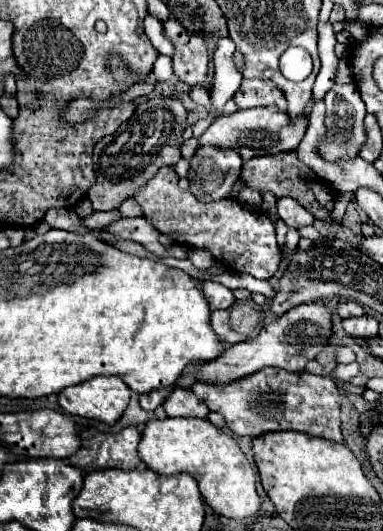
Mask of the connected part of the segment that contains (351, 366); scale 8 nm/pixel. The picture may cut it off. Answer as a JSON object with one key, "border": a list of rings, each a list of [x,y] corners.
{"border":[[[354,361],[354,363],[348,363],[348,365],[338,365],[336,375],[338,375],[340,379],[344,379],[344,381],[350,381],[358,371],[360,371],[360,365]]]}

